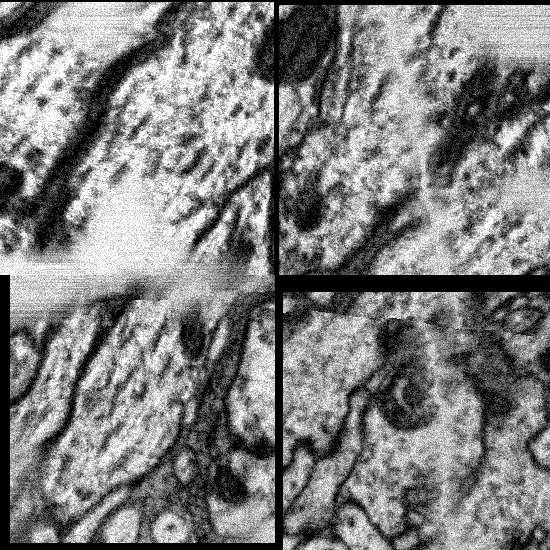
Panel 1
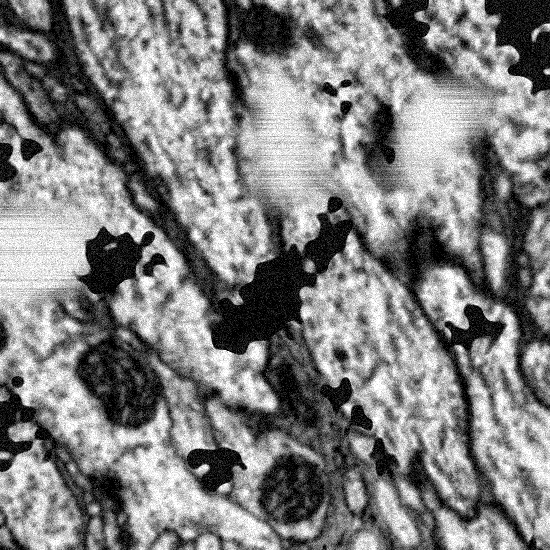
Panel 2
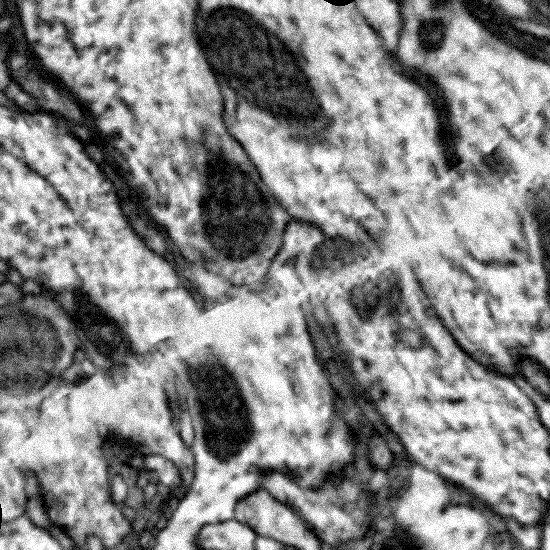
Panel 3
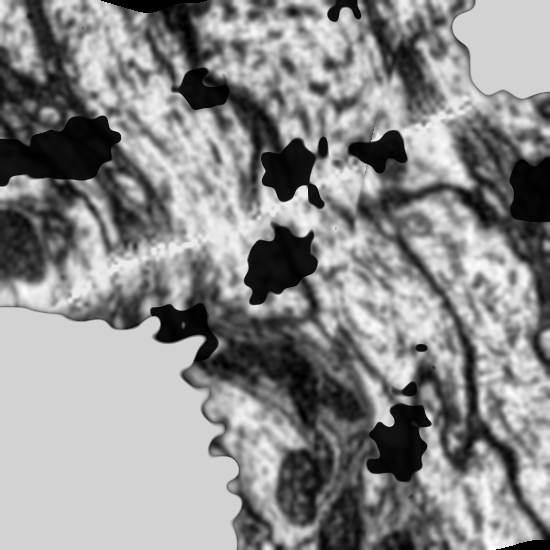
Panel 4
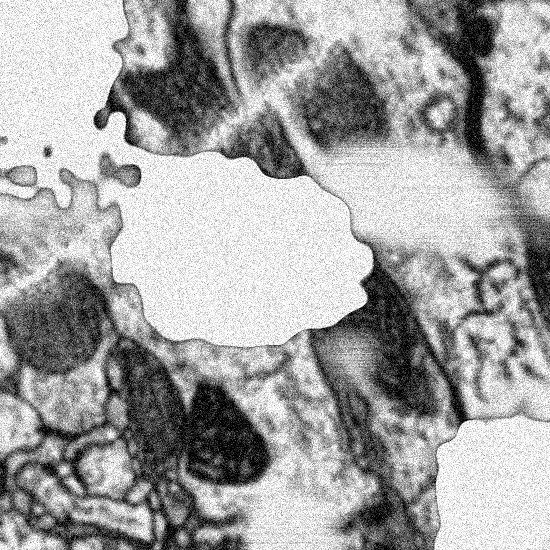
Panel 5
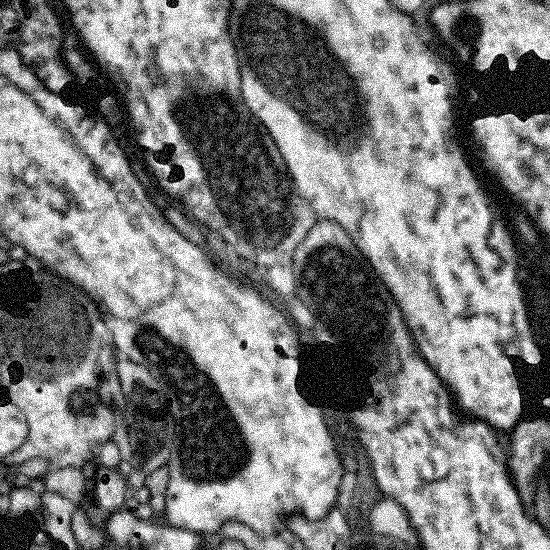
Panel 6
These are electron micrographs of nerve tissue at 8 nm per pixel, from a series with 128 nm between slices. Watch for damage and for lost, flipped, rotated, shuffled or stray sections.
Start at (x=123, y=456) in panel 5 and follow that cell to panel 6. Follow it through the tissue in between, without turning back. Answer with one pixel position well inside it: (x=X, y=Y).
(x=110, y=493)

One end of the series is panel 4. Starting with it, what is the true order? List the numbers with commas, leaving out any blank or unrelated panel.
4, 2, 1, 3, 6, 5

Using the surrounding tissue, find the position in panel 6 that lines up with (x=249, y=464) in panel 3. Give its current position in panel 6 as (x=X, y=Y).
(x=229, y=476)

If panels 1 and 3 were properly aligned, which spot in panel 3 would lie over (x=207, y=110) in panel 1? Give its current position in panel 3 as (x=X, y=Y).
(x=351, y=141)

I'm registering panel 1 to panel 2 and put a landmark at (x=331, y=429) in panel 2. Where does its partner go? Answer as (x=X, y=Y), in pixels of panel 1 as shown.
(x=202, y=417)

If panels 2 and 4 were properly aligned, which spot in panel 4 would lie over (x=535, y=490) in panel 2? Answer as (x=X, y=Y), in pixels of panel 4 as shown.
(x=534, y=458)

